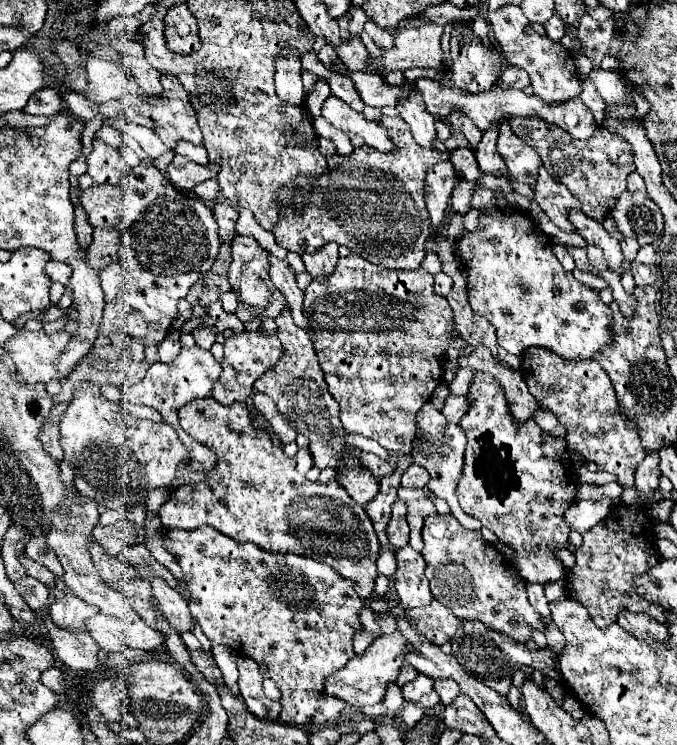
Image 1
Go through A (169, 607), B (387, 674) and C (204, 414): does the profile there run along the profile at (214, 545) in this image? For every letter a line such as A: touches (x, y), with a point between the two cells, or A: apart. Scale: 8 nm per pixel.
A: touches (190, 611)
B: touches (333, 674)
C: touches (272, 552)

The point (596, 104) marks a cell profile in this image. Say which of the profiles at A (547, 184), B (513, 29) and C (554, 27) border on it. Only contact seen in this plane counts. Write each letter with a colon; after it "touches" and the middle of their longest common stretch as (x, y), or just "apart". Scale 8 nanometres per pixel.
A: apart
B: touches (580, 85)
C: apart

